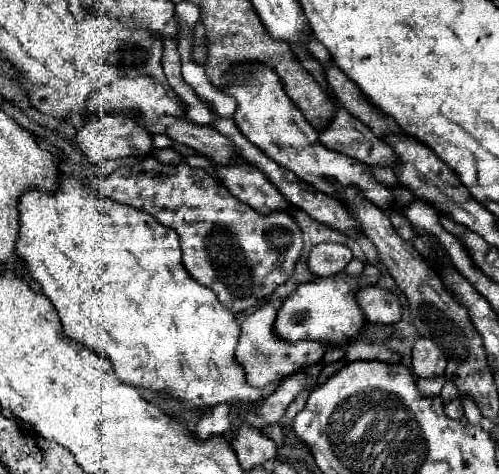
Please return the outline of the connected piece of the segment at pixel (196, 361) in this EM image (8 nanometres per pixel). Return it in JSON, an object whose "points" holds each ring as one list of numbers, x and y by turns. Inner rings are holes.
{"points":[[61,175,61,185,59,185,57,193,39,193,39,191,25,193,21,197,17,209,21,213,21,233,19,233,19,239,17,239,17,253,21,255,21,261,25,263,27,273,31,275,31,279,35,279,41,285,43,293,55,305,65,333,71,339,83,343,85,347,105,353,111,359,113,369,115,369,115,373,121,381,125,381,129,385,143,387,143,389,151,389,155,393,165,393,167,397,173,397,173,399,181,401,187,409,207,409,207,407,215,407,219,403,259,405,263,399,267,399,269,395,273,395,277,391,279,385,273,385,273,389,253,389,245,381,245,371,235,361,235,349,237,349,237,341,239,341,239,335,241,335,241,331,239,331,241,327,237,325,235,315,229,313,229,309,223,309,223,305,217,301,217,295,209,287,199,285,197,281,193,281,193,277,189,277,187,269,181,263,179,237,173,229,159,225,159,221,155,217,149,217,149,213,137,211,137,209,133,209,129,205,123,205,123,203,117,203,113,199,101,197,97,191,85,187,83,183,79,183,71,175]]}

